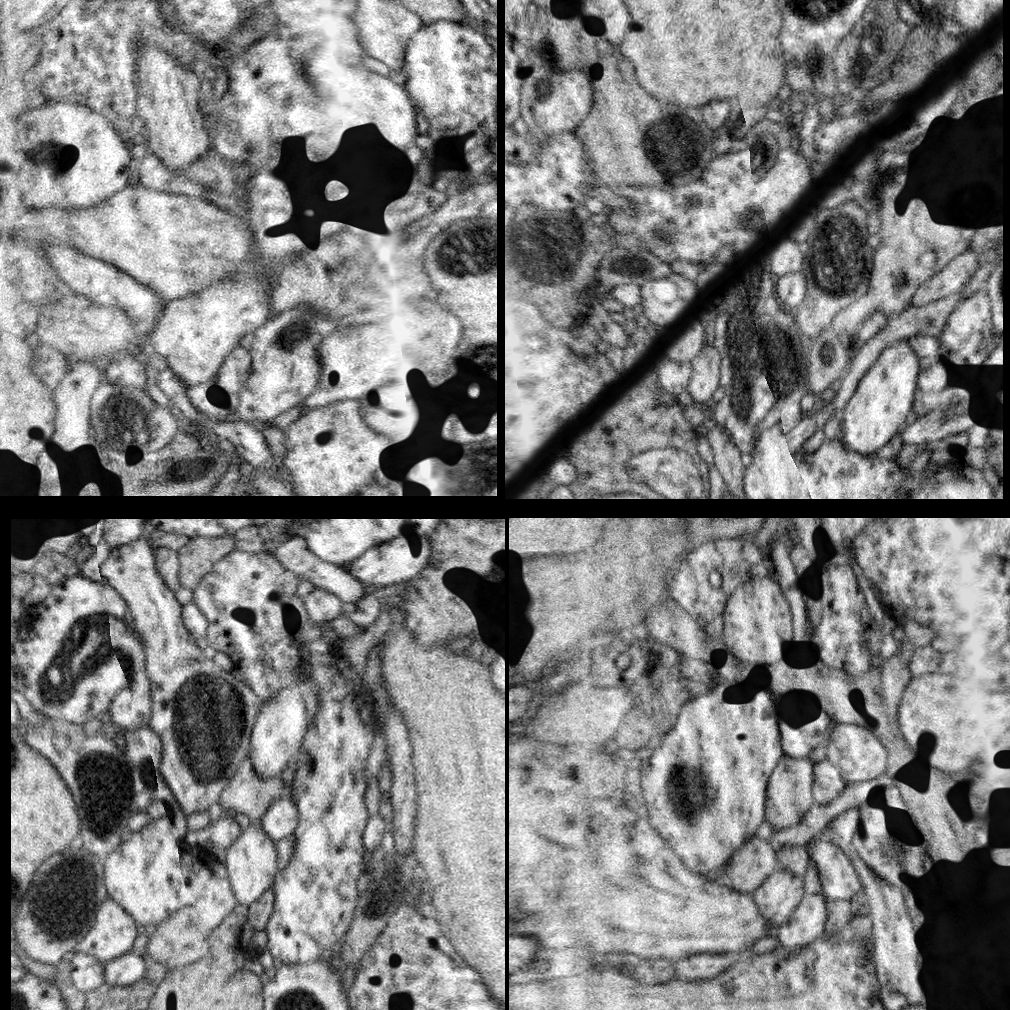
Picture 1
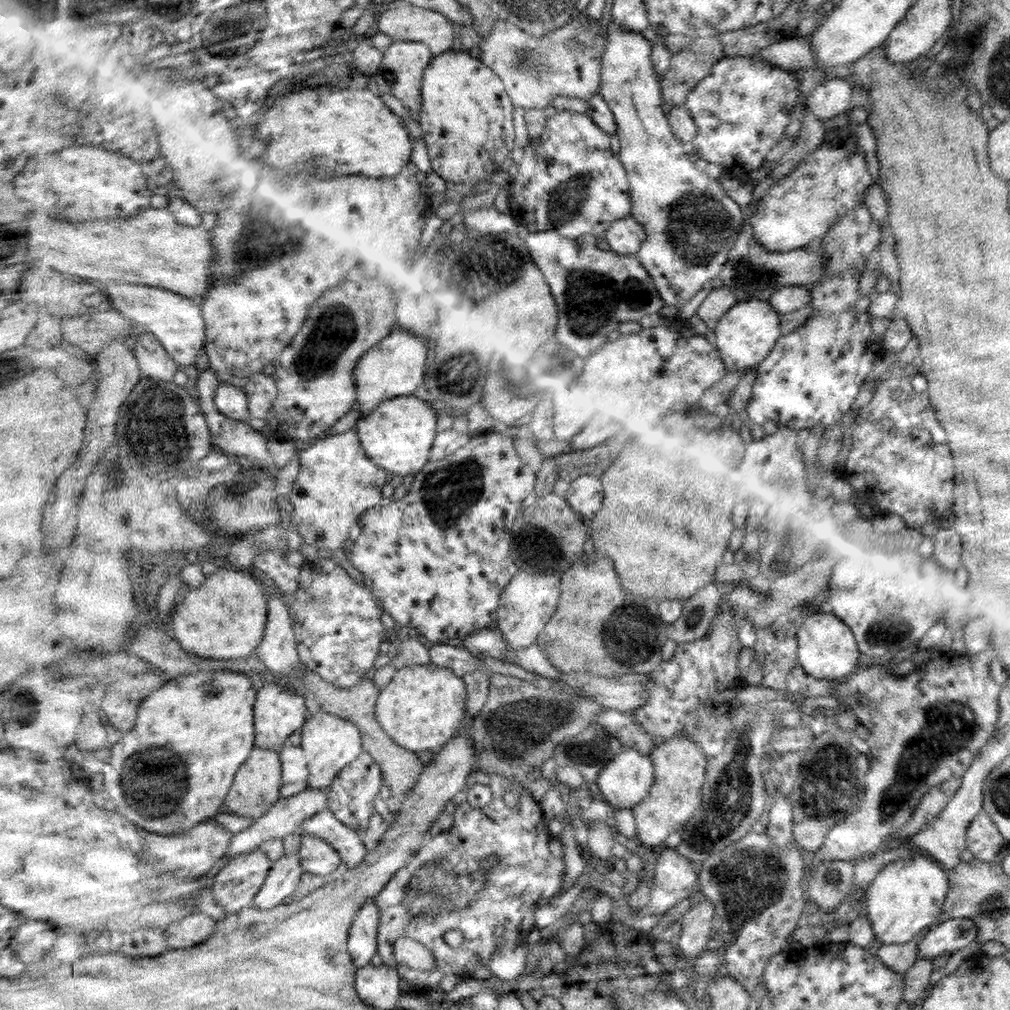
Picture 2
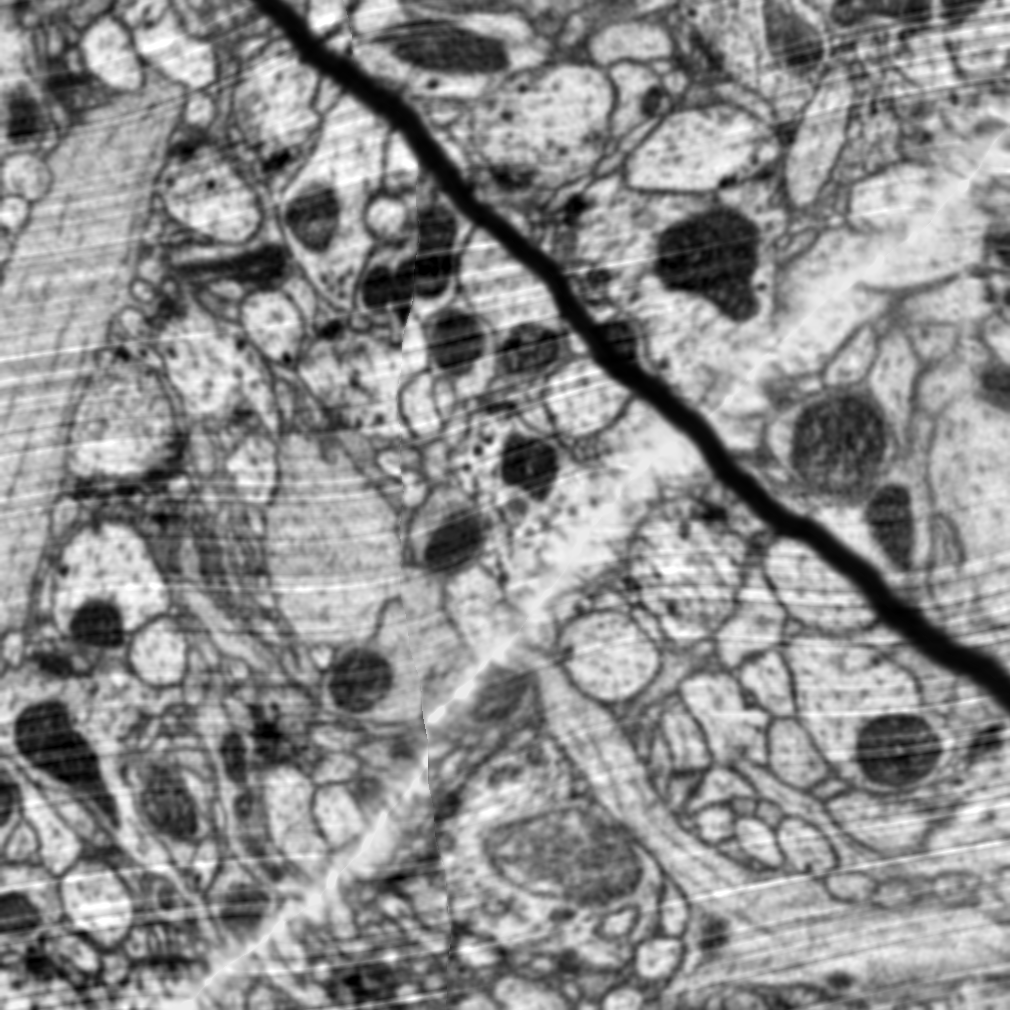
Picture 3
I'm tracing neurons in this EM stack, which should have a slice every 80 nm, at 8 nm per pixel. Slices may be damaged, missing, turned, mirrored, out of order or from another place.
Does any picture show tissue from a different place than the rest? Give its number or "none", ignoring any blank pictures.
none

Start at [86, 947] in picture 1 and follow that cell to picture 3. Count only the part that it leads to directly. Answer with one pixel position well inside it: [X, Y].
[417, 405]

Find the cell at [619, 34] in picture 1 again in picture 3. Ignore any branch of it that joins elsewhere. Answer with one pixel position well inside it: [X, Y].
[410, 488]

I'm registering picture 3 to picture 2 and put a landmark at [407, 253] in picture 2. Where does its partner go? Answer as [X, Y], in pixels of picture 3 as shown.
[577, 257]

